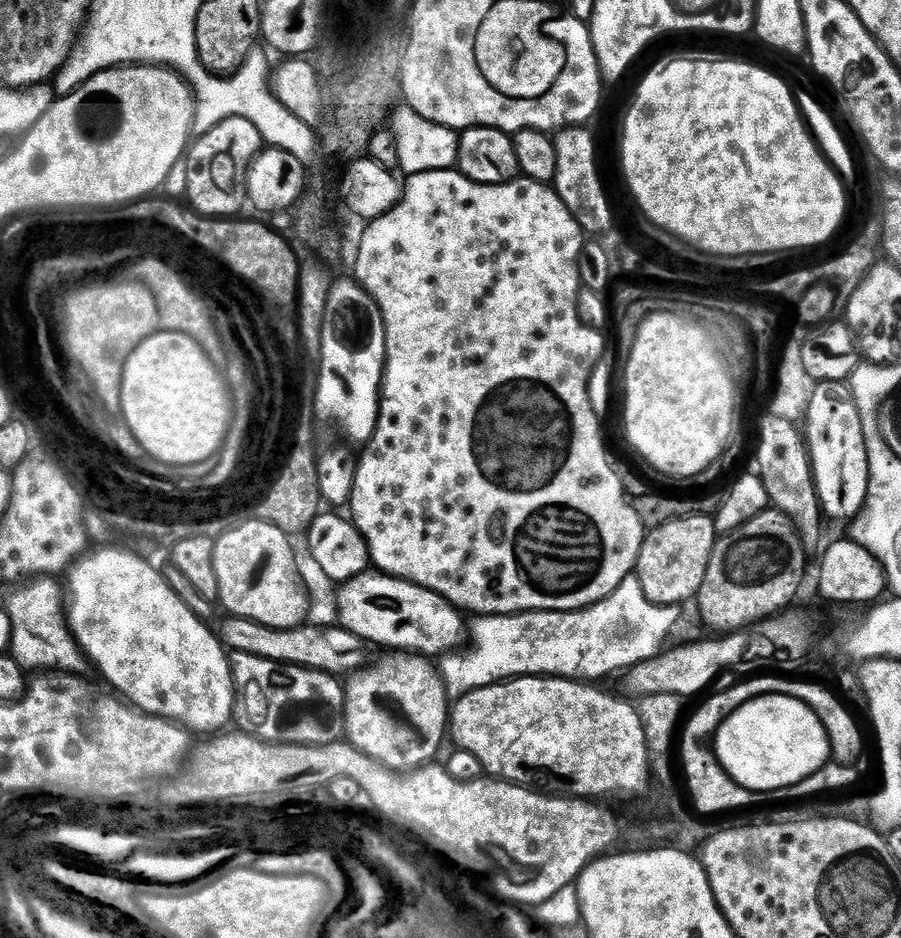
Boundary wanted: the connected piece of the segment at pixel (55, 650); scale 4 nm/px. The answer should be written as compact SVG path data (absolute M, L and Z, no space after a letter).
M36 578L25 583L6 601L12 627L10 655L25 670L33 668L36 674L83 673L86 657L72 634L66 615L66 592L60 589L56 578Z

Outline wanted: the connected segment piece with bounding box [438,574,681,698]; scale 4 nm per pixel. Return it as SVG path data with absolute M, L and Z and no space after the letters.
M636 575L625 578L611 594L600 600L597 604L592 604L588 608L579 608L573 612L516 612L513 616L481 616L473 619L470 624L470 634L472 630L472 645L465 652L453 650L439 661L438 671L444 677L444 686L448 689L449 697L459 698L465 696L467 692L473 692L479 688L485 688L491 684L498 684L501 681L513 680L516 677L523 676L541 676L541 677L564 677L568 680L577 680L583 682L600 682L603 676L612 676L615 672L623 673L625 670L633 668L638 662L646 662L650 658L659 656L662 649L669 643L668 635L672 632L672 627L680 620L681 609L676 606L661 606L650 602L640 585L640 579Z

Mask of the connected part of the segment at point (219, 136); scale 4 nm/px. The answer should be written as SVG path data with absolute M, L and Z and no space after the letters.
M230 118L226 122L214 126L214 130L210 130L204 136L199 137L186 153L186 163L188 166L186 200L189 200L196 207L193 209L199 215L209 218L232 218L237 214L243 213L240 211L243 210L244 204L246 208L246 205L249 203L248 172L261 151L260 131L258 126L254 126L254 122L250 122L246 118Z

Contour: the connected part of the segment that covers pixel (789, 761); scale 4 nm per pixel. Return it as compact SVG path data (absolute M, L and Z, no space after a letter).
M757 696L724 720L714 737L720 765L743 788L773 792L810 778L830 760L824 724L810 706L789 696Z

